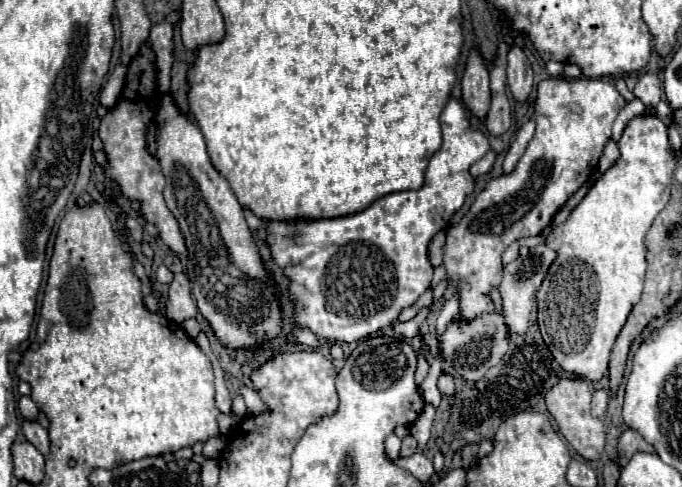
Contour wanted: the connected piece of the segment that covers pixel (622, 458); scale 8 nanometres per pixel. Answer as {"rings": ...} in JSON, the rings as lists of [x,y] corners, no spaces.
{"rings":[[[629,428],[629,430],[625,430],[619,436],[619,440],[617,440],[617,452],[619,452],[617,464],[623,468],[635,452],[655,452],[655,450],[653,450],[653,446],[649,442],[645,442],[645,438],[639,432]]]}

